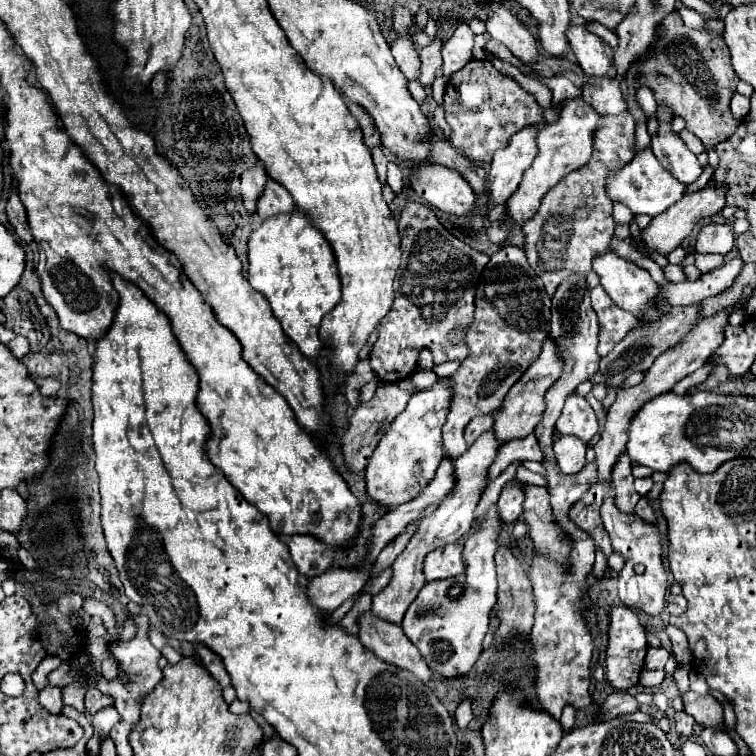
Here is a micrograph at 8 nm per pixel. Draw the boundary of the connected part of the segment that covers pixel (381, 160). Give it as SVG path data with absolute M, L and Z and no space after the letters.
M372 149L372 157L374 157L374 165L376 165L380 181L386 183L386 165L388 165L388 159L386 159L384 151L382 149Z

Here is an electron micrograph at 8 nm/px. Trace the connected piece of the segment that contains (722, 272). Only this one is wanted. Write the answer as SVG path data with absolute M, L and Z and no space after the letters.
M730 257L720 267L710 273L700 275L696 281L680 281L680 283L666 283L658 285L658 295L654 297L654 305L658 307L688 307L696 305L708 297L714 297L726 289L730 289L742 271L742 257Z

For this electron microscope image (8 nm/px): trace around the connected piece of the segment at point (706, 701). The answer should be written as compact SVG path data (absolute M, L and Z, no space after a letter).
M686 691L680 697L684 703L684 711L690 713L696 723L722 729L722 705L712 695L698 695L694 691Z

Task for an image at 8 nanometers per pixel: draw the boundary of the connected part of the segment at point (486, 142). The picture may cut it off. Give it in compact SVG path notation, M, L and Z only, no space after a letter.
M470 61L468 65L464 65L460 71L456 71L450 79L448 79L448 91L444 95L444 111L446 111L446 121L452 127L452 135L450 135L450 143L460 149L460 153L470 159L472 163L482 163L488 165L492 161L492 155L496 149L506 147L510 137L514 133L518 133L524 127L544 127L544 111L542 107L536 103L536 99L526 93L512 77L508 77L506 73L498 71L490 61Z

